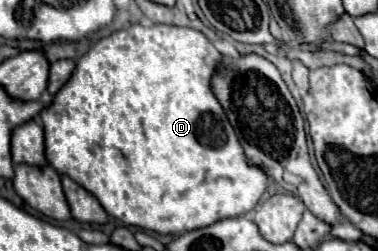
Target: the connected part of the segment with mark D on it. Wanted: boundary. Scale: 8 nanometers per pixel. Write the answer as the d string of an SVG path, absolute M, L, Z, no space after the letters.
M132 24L132 26L136 26L136 28L128 26L124 30L112 32L106 38L100 38L84 56L80 56L76 60L70 80L58 90L52 104L40 112L42 124L44 124L44 146L46 146L48 164L56 172L70 176L74 182L84 186L92 196L96 196L96 200L102 204L102 208L108 212L108 216L118 218L126 226L138 226L144 230L154 230L158 234L182 234L186 230L206 228L218 220L242 216L242 214L254 210L262 192L266 190L268 176L264 174L262 168L250 166L246 162L234 128L226 122L218 100L210 92L210 76L212 76L216 64L220 62L218 50L212 46L212 42L202 32L192 30L192 28L170 26L170 24L154 24L150 28L140 26L140 24Z

